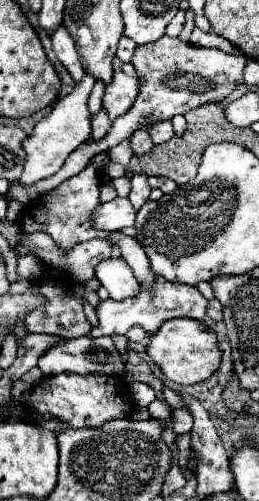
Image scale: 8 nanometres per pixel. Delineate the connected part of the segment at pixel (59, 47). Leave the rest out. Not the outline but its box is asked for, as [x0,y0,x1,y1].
[52,25,86,85]

